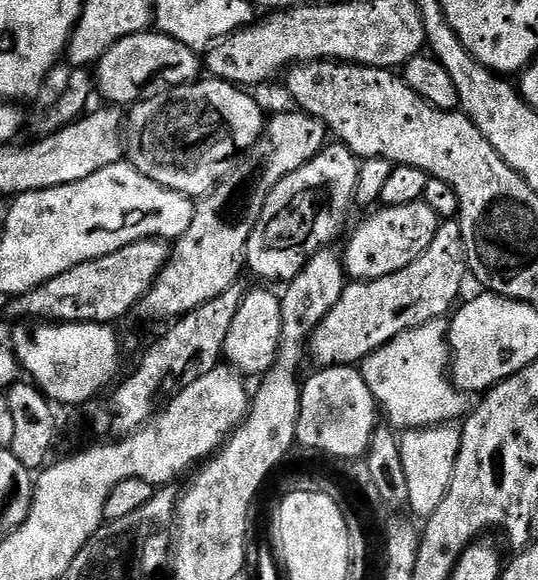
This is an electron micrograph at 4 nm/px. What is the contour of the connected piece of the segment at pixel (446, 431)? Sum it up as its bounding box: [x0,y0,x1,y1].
[399,425,461,519]

